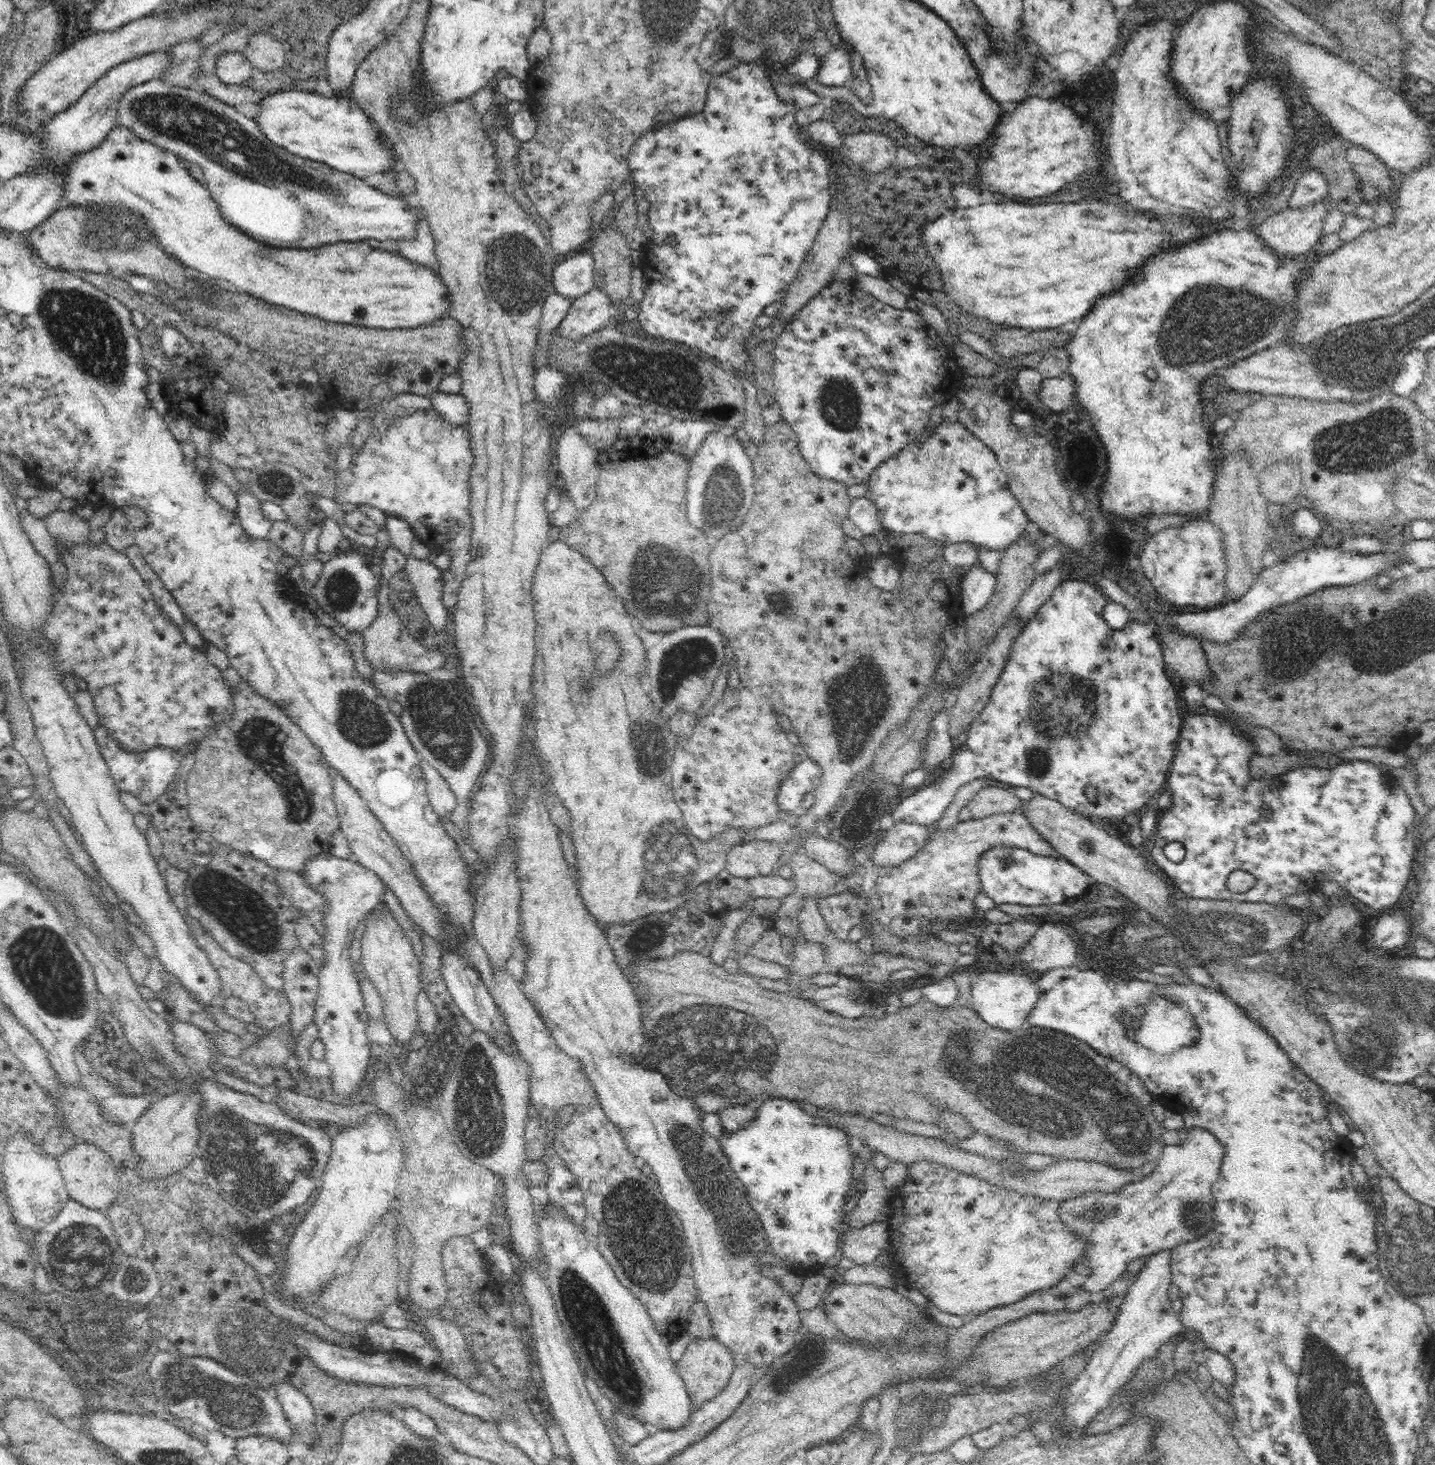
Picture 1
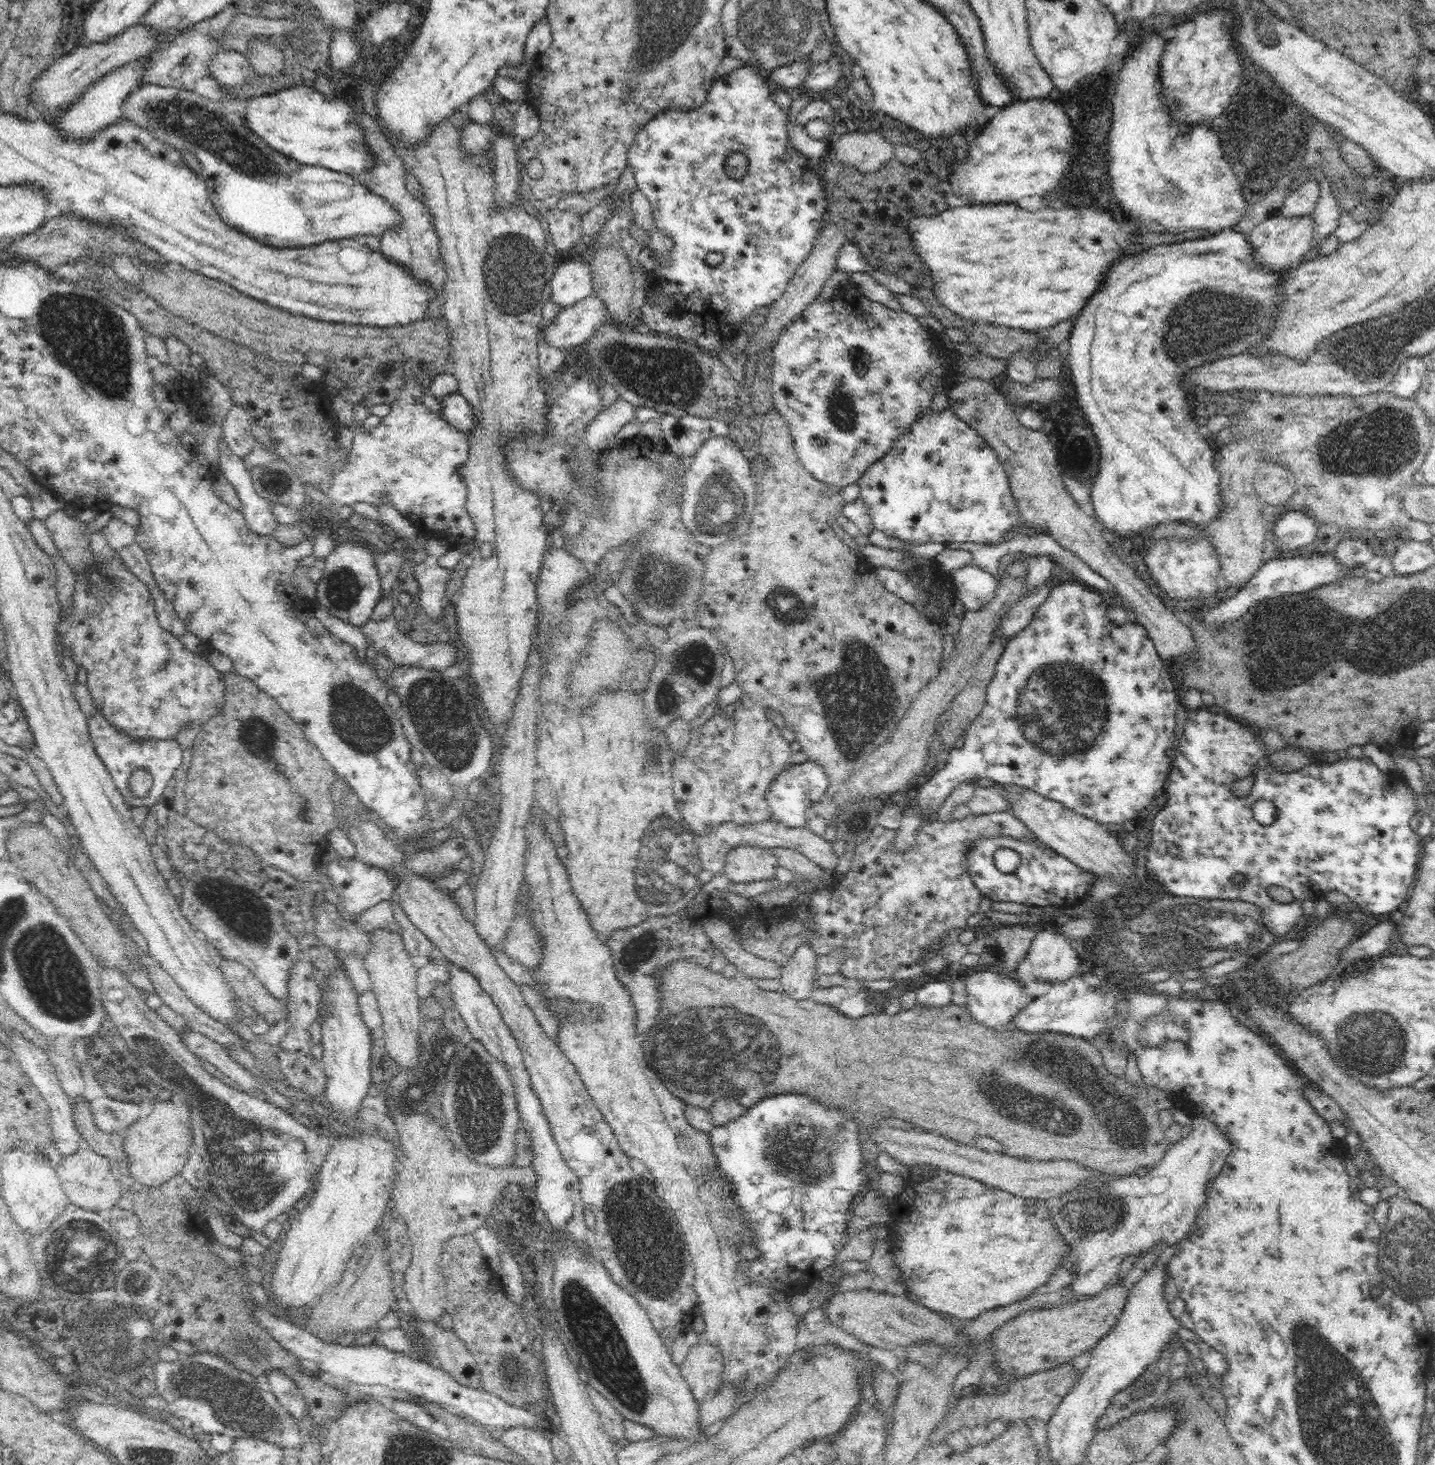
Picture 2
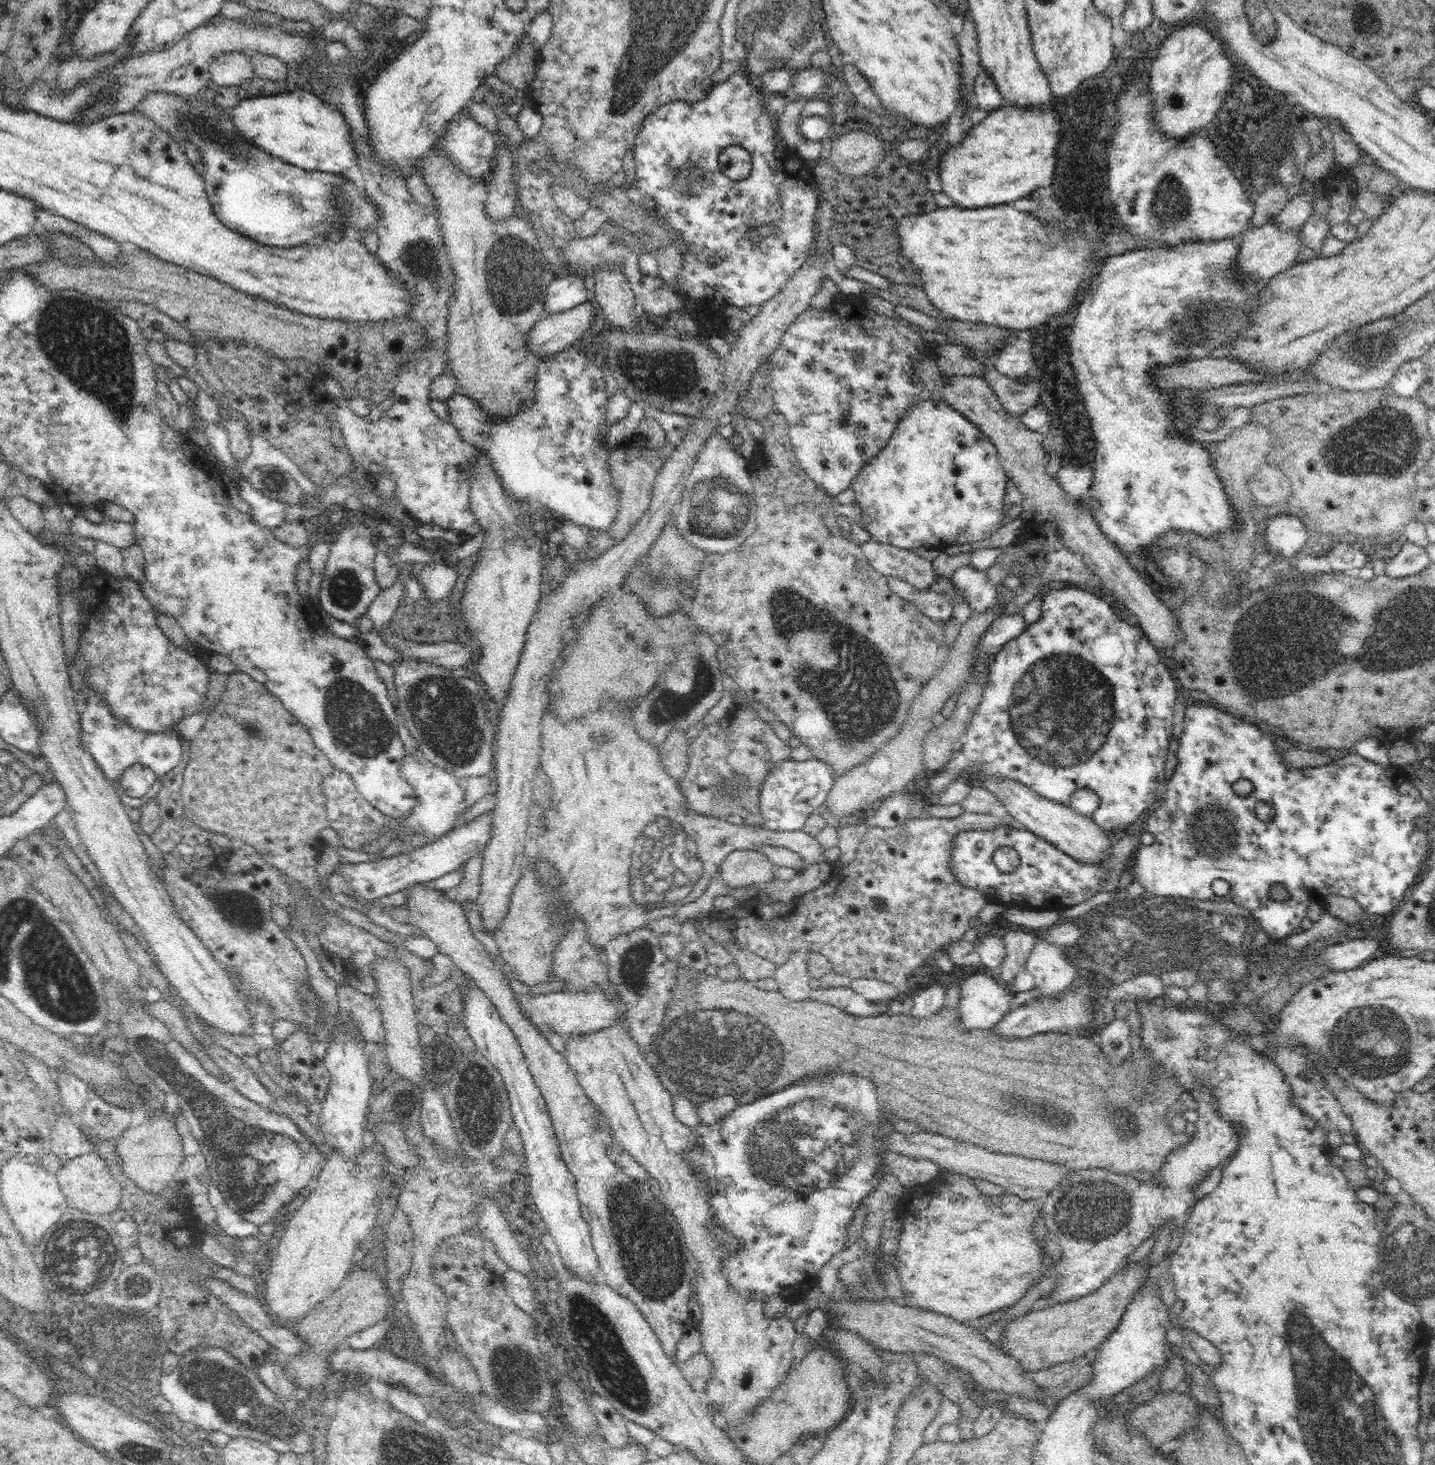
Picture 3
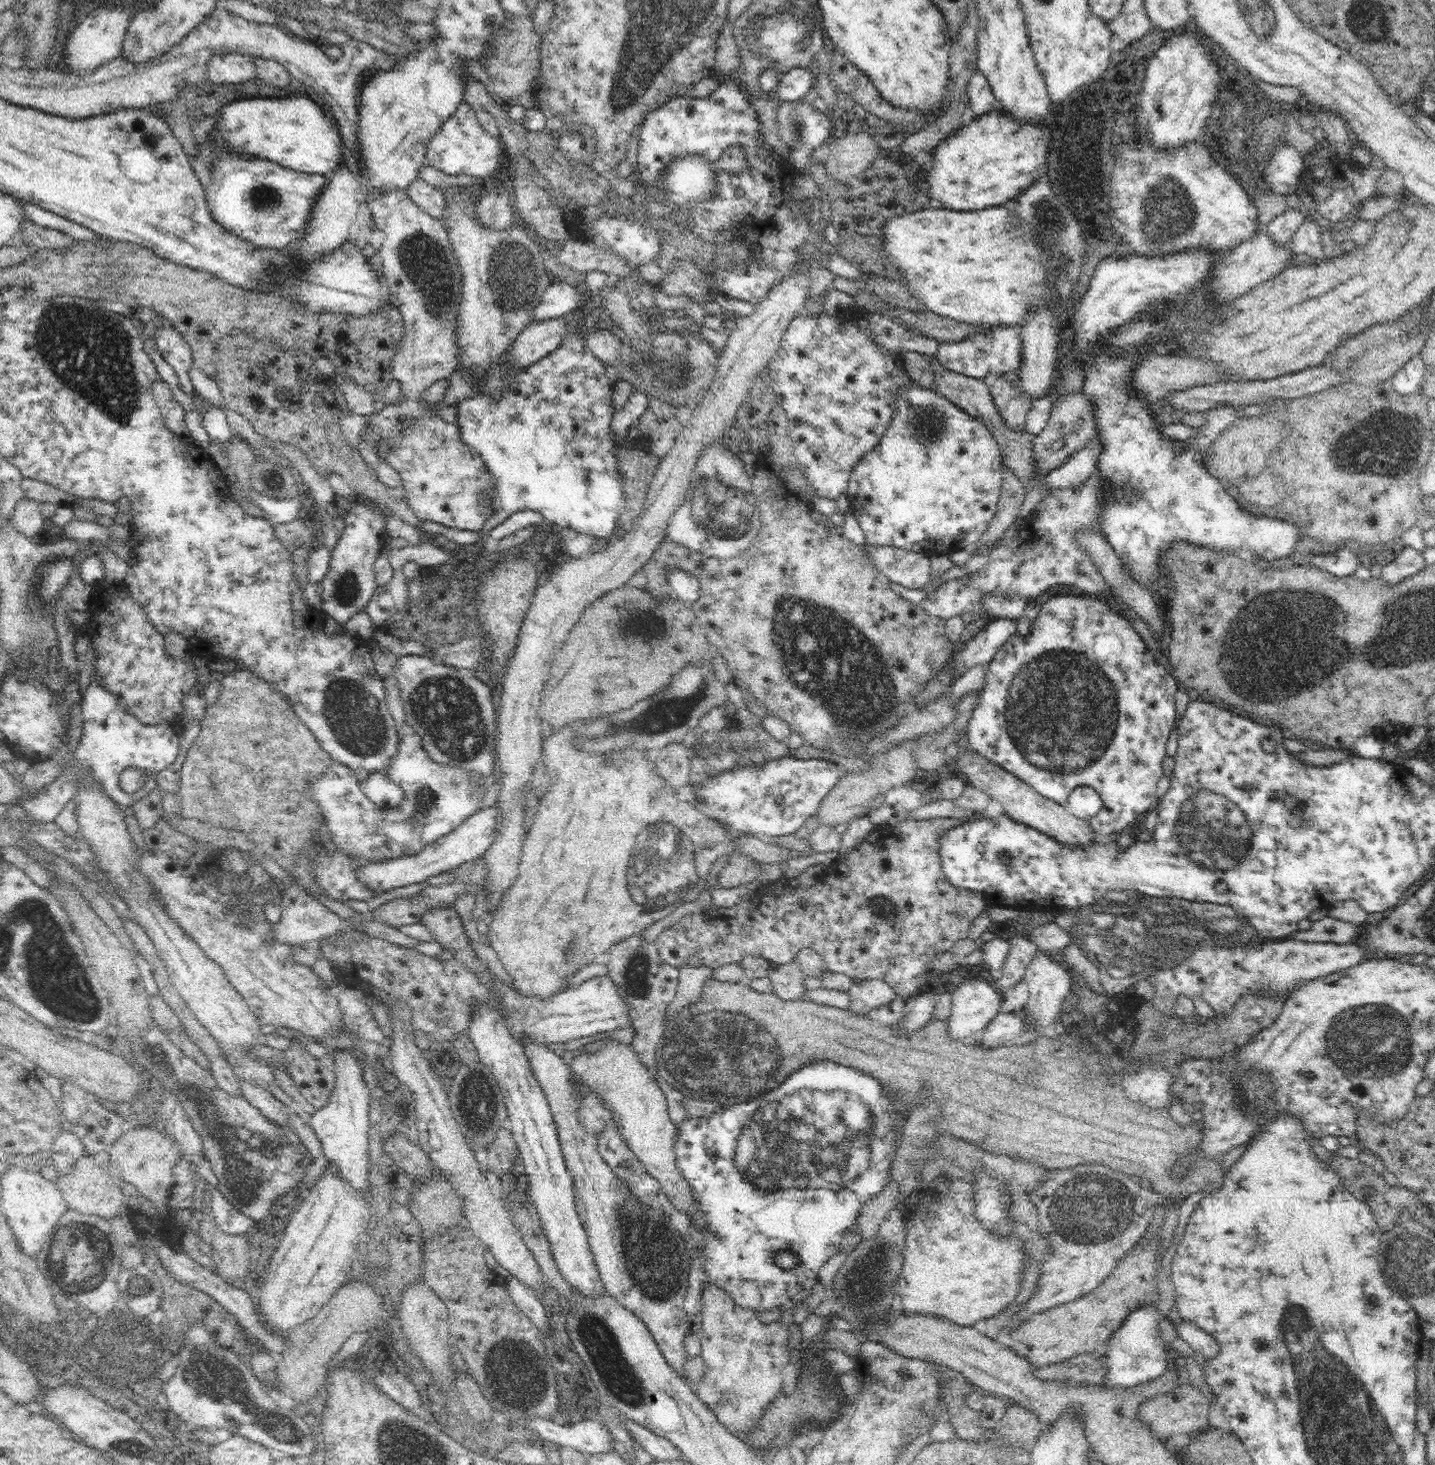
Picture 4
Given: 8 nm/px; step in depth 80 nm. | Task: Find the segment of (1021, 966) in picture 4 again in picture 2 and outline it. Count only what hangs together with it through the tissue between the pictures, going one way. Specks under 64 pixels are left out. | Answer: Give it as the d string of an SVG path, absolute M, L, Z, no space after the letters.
M1014 924L1011 927L1001 927L990 932L996 939L1005 961L1005 971L1015 975L1018 964L1024 960L1029 951L1030 944L1036 936L1038 928L1030 925Z

